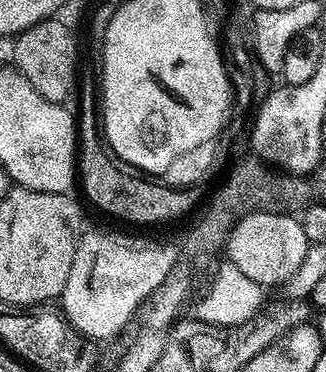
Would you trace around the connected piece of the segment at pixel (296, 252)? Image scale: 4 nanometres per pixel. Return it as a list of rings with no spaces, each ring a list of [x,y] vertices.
[[[252,212],[232,226],[226,245],[227,263],[238,266],[250,282],[258,282],[261,289],[268,290],[275,284],[287,285],[288,279],[302,266],[310,241],[303,223],[295,215],[282,212]]]

